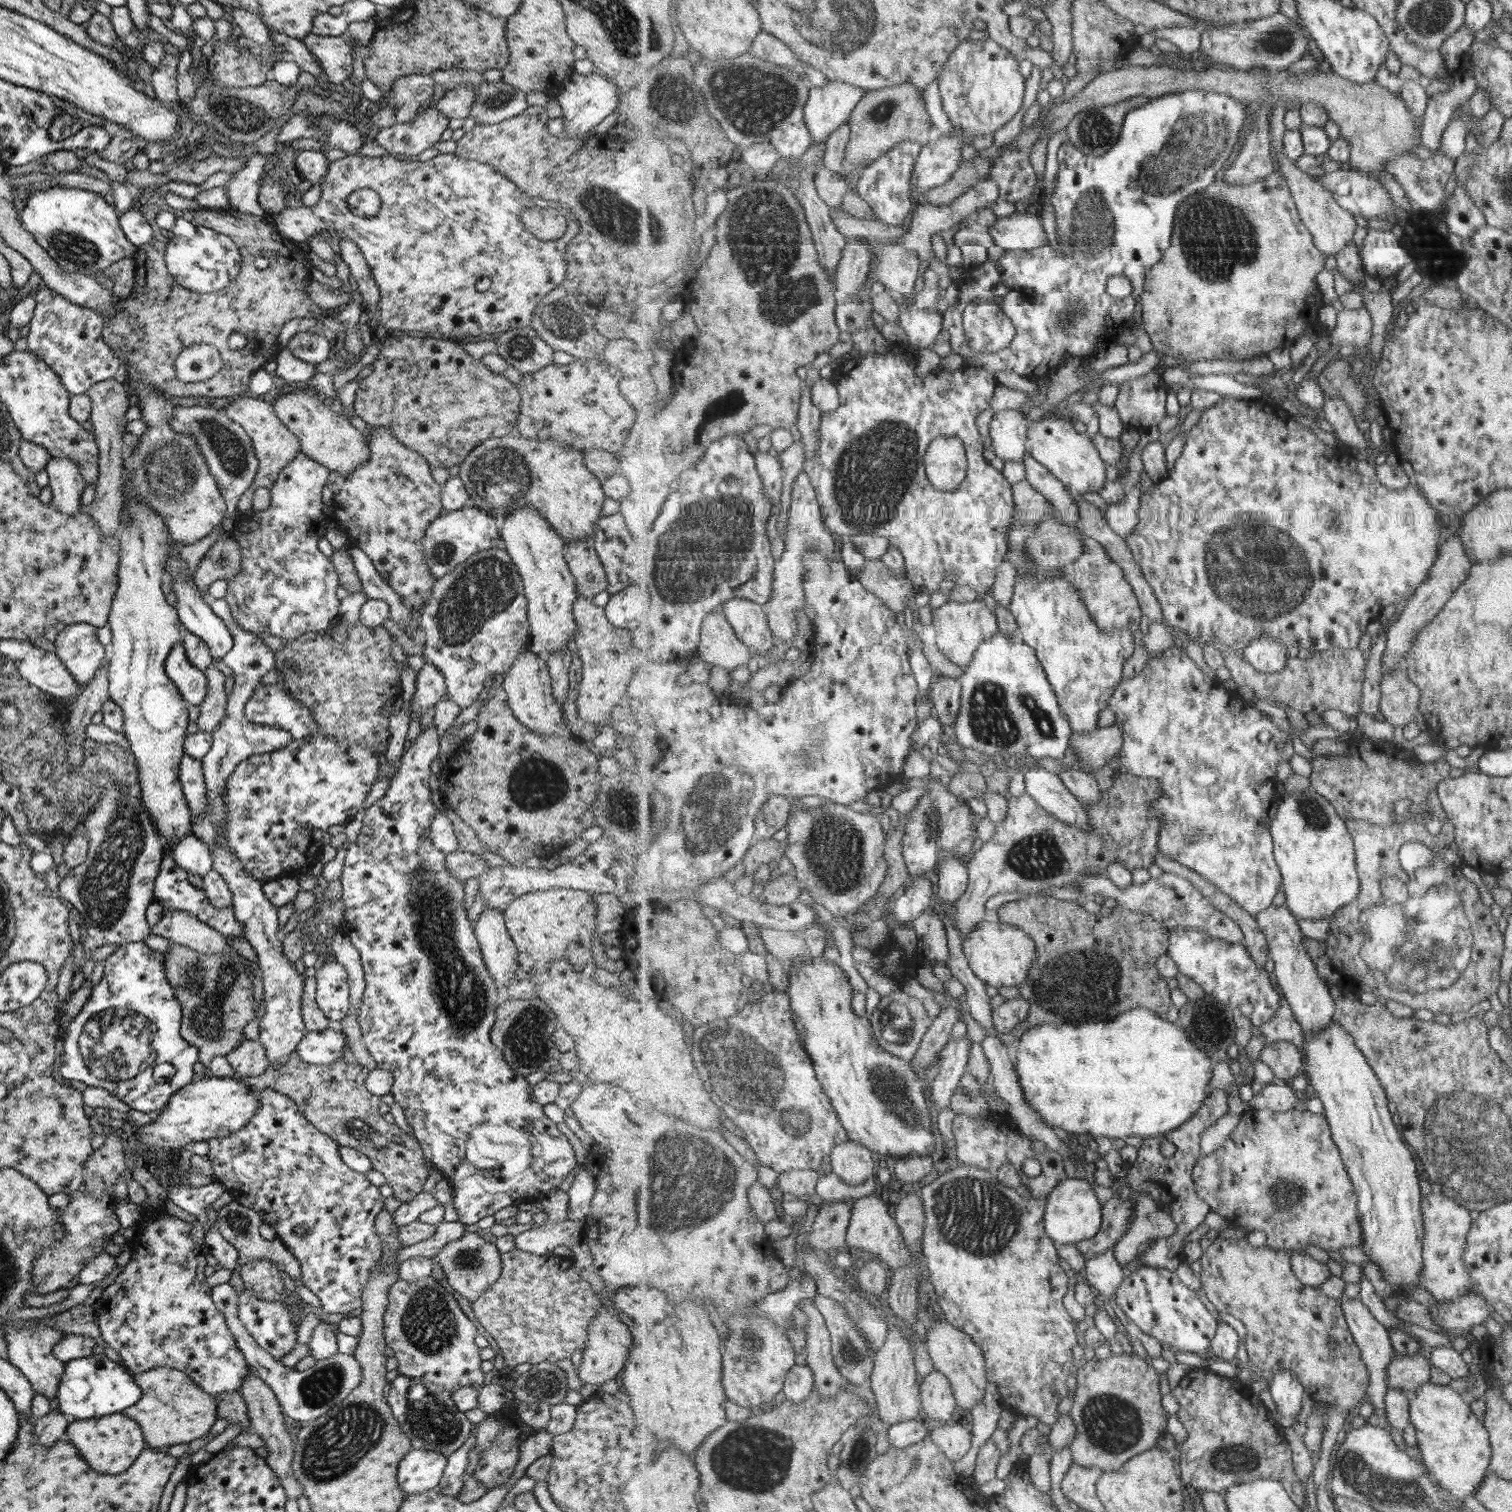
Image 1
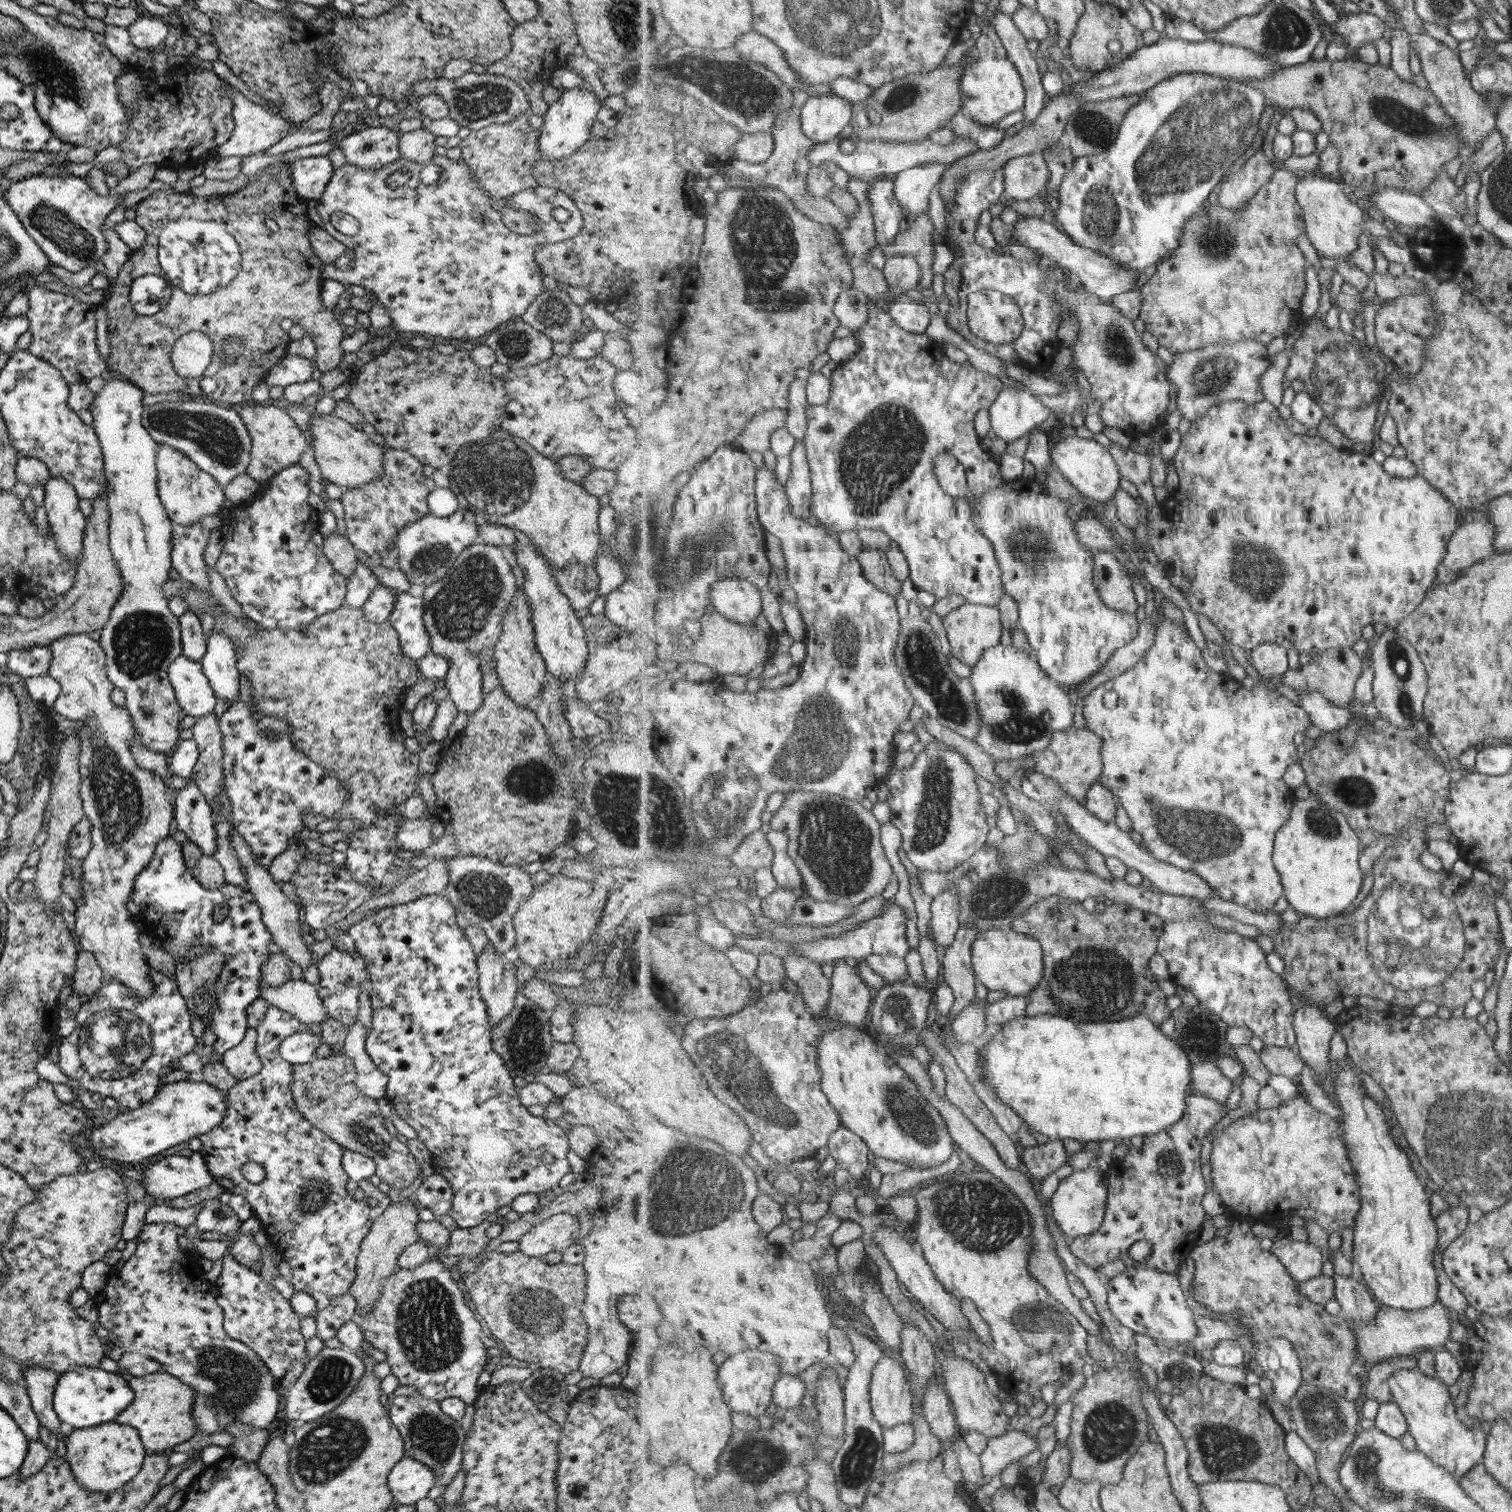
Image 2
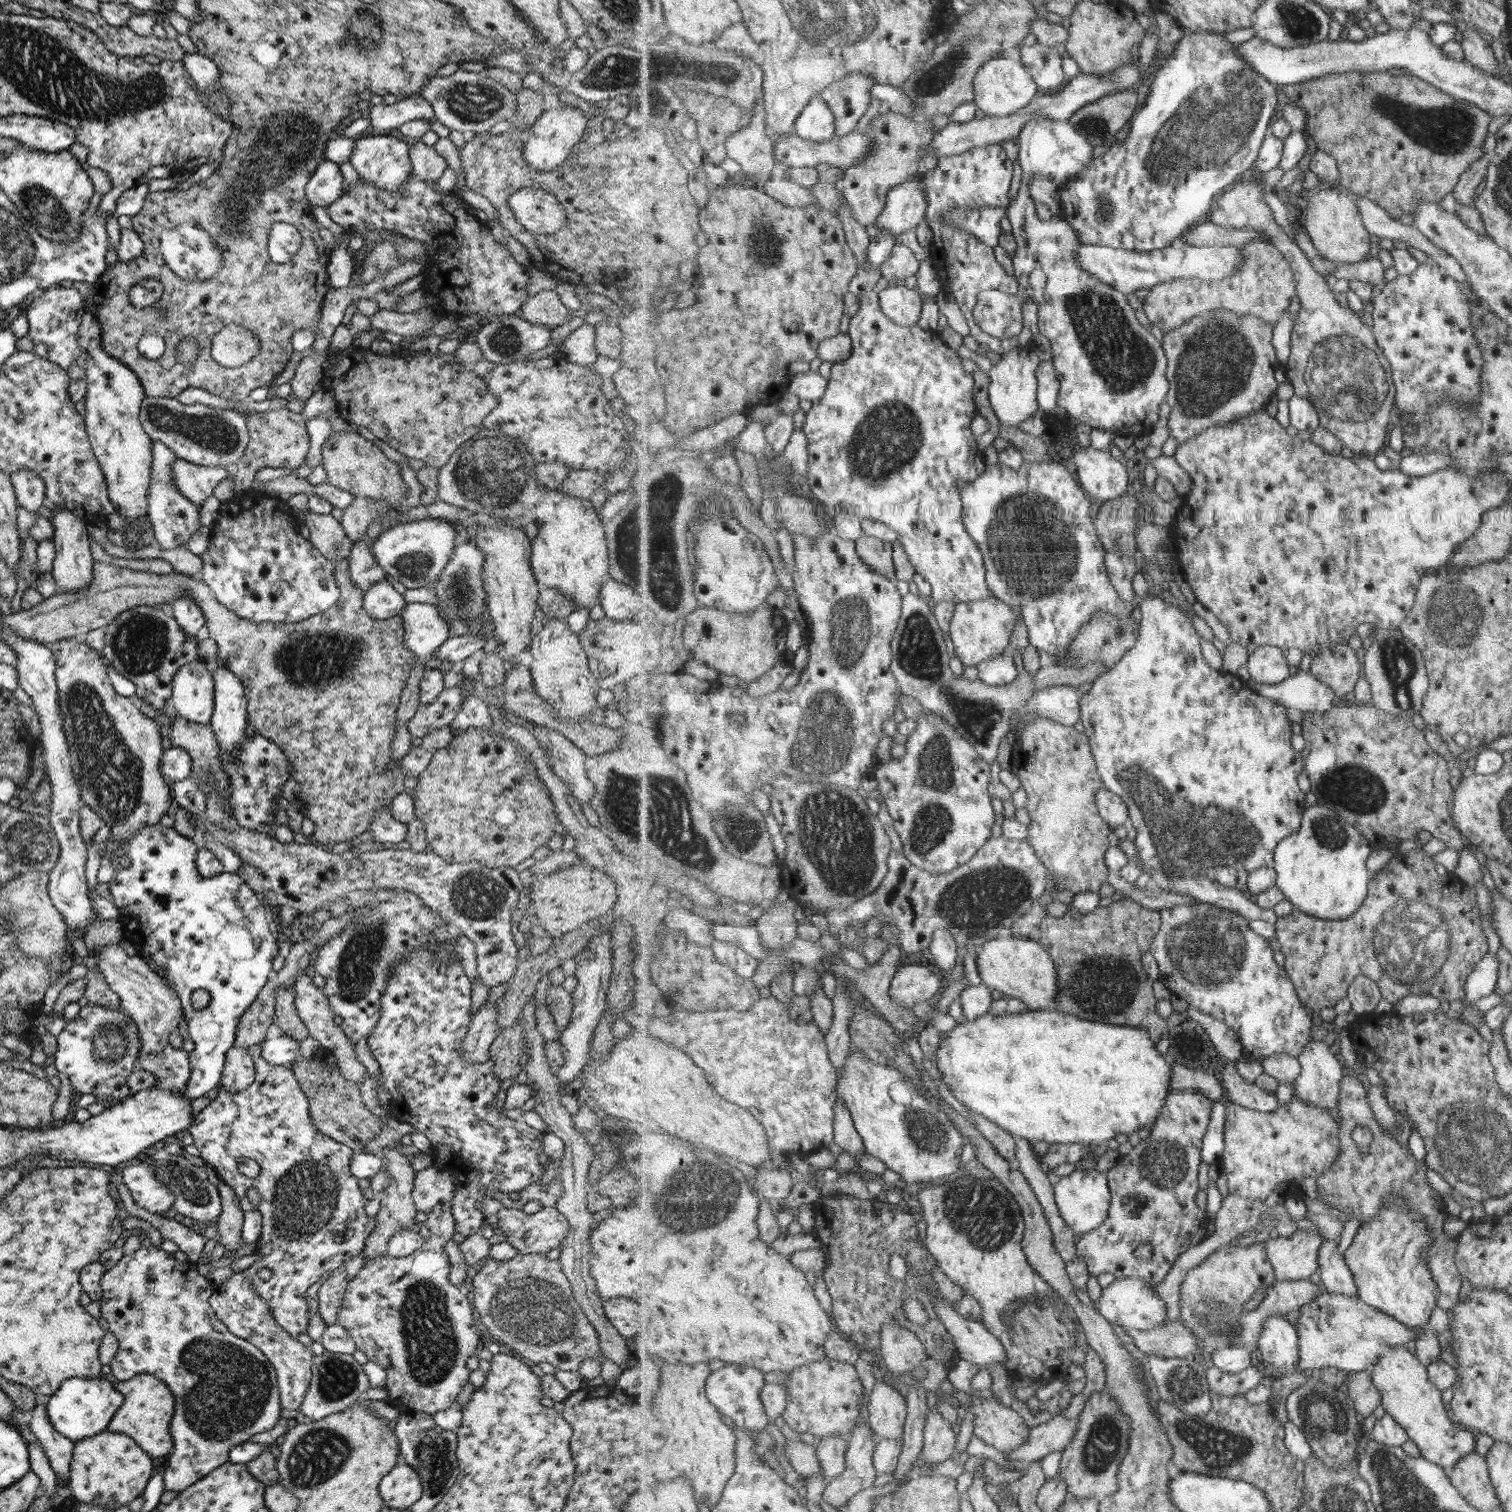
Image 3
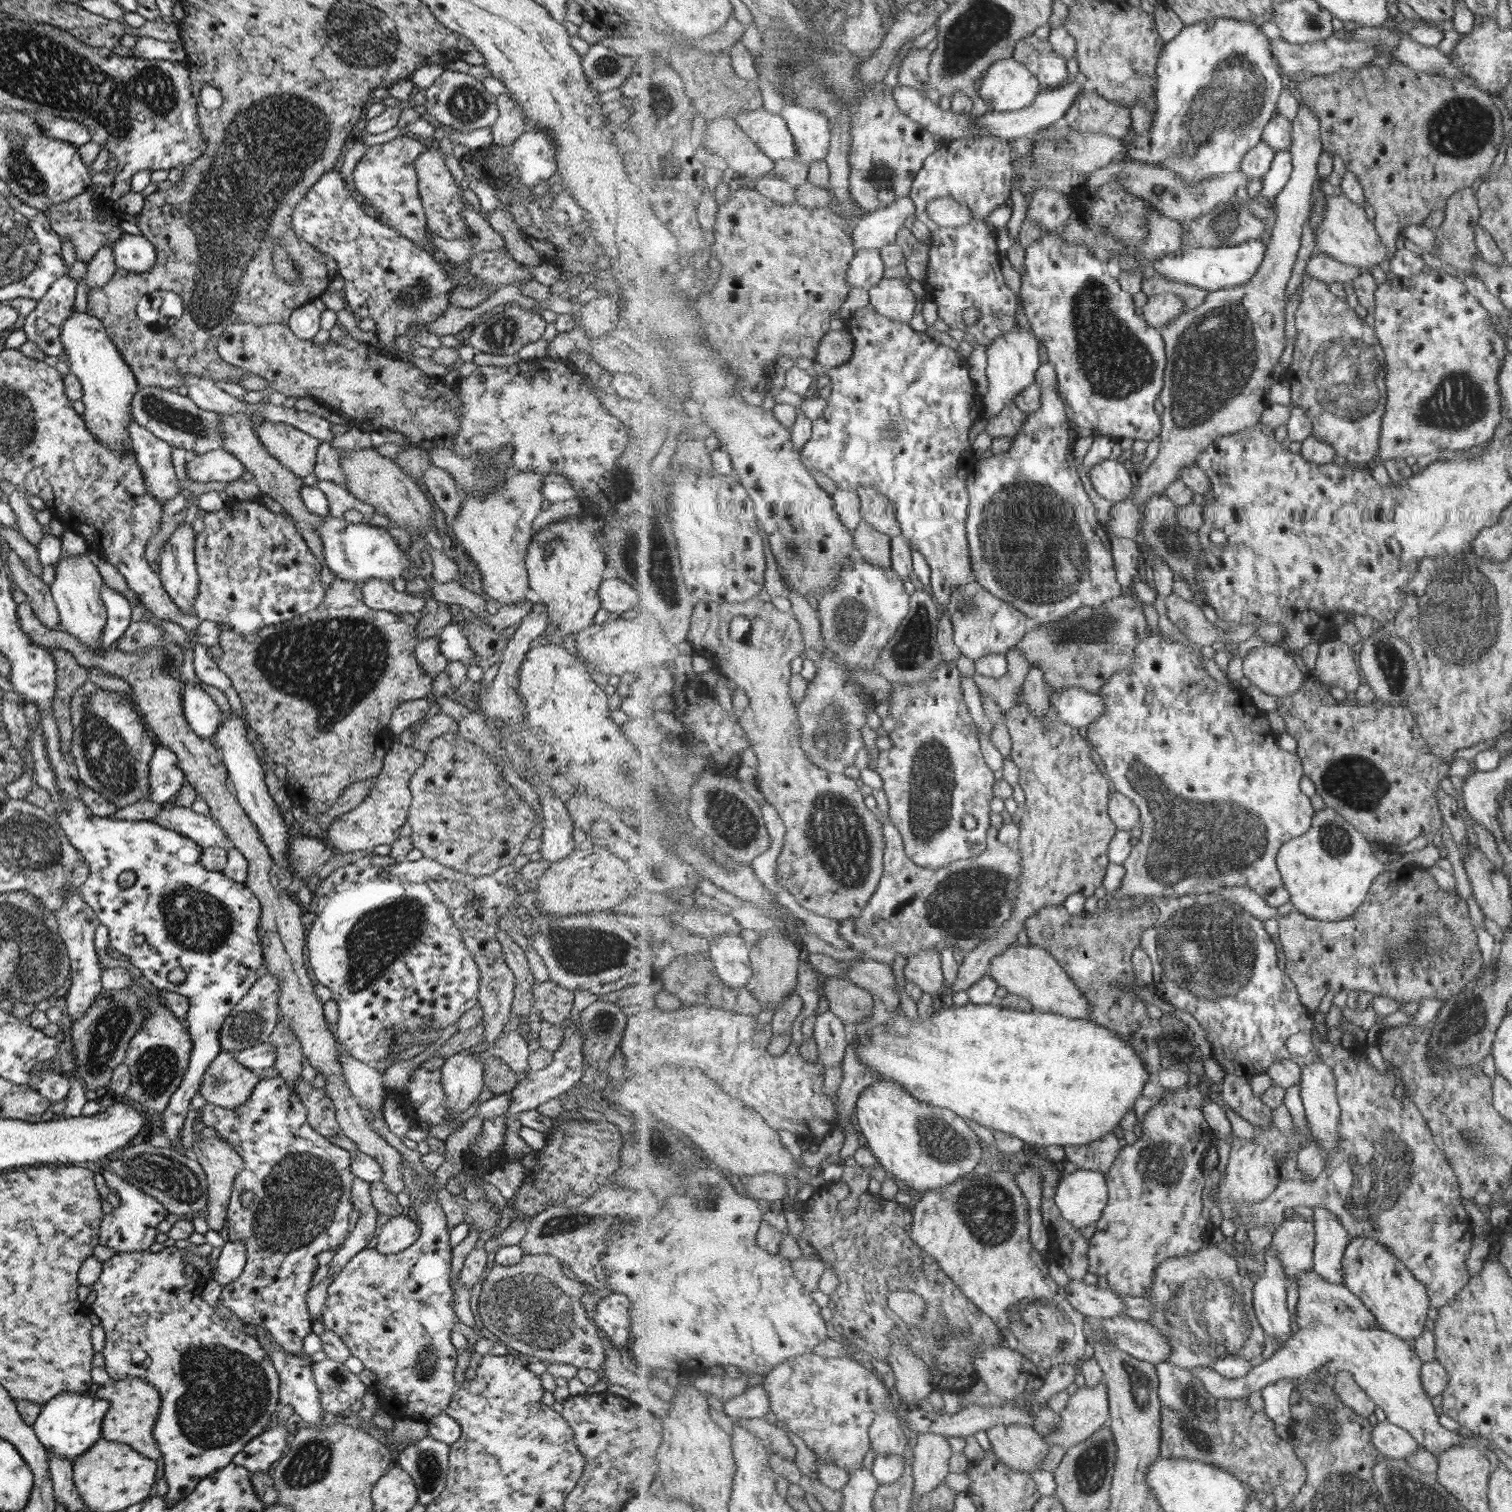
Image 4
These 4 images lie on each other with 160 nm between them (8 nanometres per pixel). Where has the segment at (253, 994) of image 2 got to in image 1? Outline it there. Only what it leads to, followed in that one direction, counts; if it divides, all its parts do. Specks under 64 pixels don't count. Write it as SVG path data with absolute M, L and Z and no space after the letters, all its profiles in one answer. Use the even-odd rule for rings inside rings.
M168 853L167 857L163 857L160 861L158 873L154 878L152 896L154 898L153 902L157 902L157 904L163 906L164 910L177 909L189 916L193 915L203 922L203 924L209 926L209 928L217 930L224 938L229 936L242 936L244 938L241 922L238 922L234 918L232 905L230 904L228 908L223 908L222 911L215 908L208 901L203 890L197 890L192 884L189 884L189 881L186 879L186 872L175 864L175 861L169 857Z

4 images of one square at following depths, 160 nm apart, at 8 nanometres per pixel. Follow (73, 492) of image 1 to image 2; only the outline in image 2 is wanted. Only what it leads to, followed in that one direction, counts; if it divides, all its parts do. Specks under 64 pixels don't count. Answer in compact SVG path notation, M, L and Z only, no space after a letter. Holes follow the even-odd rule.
M51 477L44 484L41 504L46 512L58 551L71 562L81 558L83 513L78 508L78 498L72 486L61 477Z

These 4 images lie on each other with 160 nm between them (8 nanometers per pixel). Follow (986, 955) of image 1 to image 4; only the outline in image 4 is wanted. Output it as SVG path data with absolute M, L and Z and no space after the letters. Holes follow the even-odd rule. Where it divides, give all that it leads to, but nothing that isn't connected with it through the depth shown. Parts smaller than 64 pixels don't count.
M1015 941L1006 951L994 958L990 973L999 986L1004 986L1007 992L1029 1000L1030 1004L1041 1012L1092 1020L1092 1006L1088 998L1084 997L1082 990L1052 952L1042 946L1019 944Z

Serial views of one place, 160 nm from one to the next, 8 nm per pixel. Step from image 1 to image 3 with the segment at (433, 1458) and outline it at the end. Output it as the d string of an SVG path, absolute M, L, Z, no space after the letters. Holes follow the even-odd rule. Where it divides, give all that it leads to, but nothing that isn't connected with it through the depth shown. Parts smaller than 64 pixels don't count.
M399 1461L381 1477L378 1493L385 1507L399 1510L409 1509L421 1496L420 1476L413 1467Z

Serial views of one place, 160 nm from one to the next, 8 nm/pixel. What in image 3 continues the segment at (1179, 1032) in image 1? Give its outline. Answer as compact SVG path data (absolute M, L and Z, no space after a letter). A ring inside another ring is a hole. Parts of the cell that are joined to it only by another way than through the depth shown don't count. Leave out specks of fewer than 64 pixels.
M1054 1010L1053 1012L1025 1012L1025 1014L1015 1014L1015 1016L999 1016L984 1014L975 1020L960 1021L960 1025L951 1032L947 1038L941 1040L939 1048L935 1051L933 1063L939 1071L940 1082L943 1082L951 1090L951 1094L963 1104L967 1109L975 1110L983 1118L995 1122L1005 1131L1024 1139L1030 1143L1043 1140L1046 1143L1083 1143L1103 1142L1111 1140L1117 1134L1133 1134L1139 1128L1153 1128L1155 1119L1162 1114L1162 1109L1166 1105L1166 1097L1171 1090L1171 1063L1167 1058L1156 1050L1156 1044L1147 1029L1129 1025L1116 1025L1106 1022L1093 1022L1081 1017L1065 1014Z

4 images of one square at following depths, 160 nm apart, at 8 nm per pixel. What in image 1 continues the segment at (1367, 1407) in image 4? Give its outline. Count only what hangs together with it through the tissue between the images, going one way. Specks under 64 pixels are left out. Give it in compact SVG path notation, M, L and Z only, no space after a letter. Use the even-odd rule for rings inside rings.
M1427 1354L1397 1356L1388 1368L1389 1389L1415 1391L1431 1380L1431 1364Z

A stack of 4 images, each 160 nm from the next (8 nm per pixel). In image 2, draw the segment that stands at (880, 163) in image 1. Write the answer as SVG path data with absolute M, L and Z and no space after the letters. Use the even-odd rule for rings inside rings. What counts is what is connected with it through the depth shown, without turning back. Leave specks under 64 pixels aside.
M883 176L873 183L869 199L874 206L876 236L879 246L892 245L908 219L899 199L895 196L895 178Z

